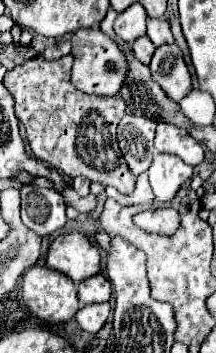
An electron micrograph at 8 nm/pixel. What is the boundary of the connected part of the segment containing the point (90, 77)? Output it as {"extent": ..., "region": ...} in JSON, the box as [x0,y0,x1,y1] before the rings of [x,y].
{"extent":[70,26,128,96],"region":[[[98,26],[78,30],[70,42],[72,42],[72,56],[74,56],[70,80],[74,88],[86,94],[116,96],[120,92],[120,84],[124,84],[128,76],[128,60],[124,60],[122,48],[112,38],[104,36],[104,32],[98,30]]]}

